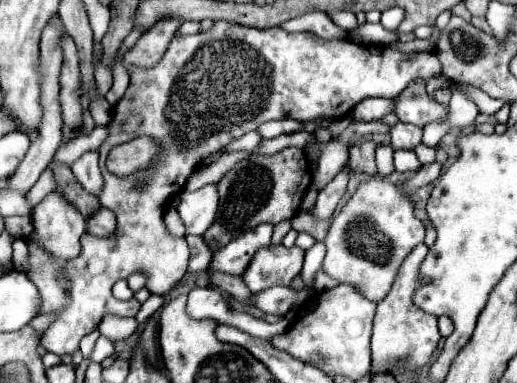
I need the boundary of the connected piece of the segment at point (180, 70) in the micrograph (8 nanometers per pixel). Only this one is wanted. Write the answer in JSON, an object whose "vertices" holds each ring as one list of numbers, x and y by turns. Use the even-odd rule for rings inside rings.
{"vertices":[[215,20,207,32,185,38,175,36,155,68,133,72,125,96,113,108,111,136,99,148,99,166,105,180,99,200,115,212,115,232,109,238,85,232,81,236,83,250,73,260,45,254,35,232,27,240,27,278,39,290,39,312,55,312,55,320,47,328,47,334,43,334,41,346,59,356,73,354,81,338,95,330,105,314,135,316,141,304,134,297,125,302,117,300,111,288,117,280,137,270,147,274,147,290,151,294,169,292,185,276,189,246,185,238,177,238,167,230,163,216,171,198,185,188,187,178,199,166,201,156,217,152,231,138,241,138,269,120,295,118,307,122,315,118,343,118,361,98,393,100,411,80,429,80,433,74,441,74,441,64,433,52,403,54,379,46,359,46,349,40,327,42,309,32,287,34,279,26,257,30],[129,114,141,114,143,118,133,134,123,130],[141,134,163,144,161,162,127,178,109,174,105,168,109,150],[61,272,71,280,69,294,57,284]]}

